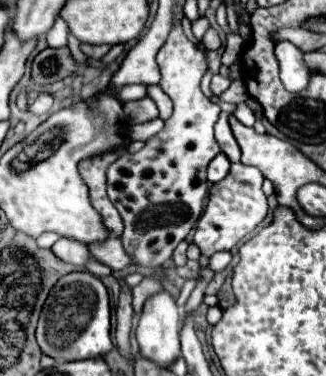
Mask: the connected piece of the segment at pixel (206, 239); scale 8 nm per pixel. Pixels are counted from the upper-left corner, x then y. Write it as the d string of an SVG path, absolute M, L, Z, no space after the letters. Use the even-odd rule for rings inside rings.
M233 163L227 177L211 187L207 207L197 221L193 243L199 247L201 255L211 257L217 251L231 251L241 239L245 239L267 215L267 197L261 191L263 173L257 167L243 163ZM231 195L231 199L227 197Z

